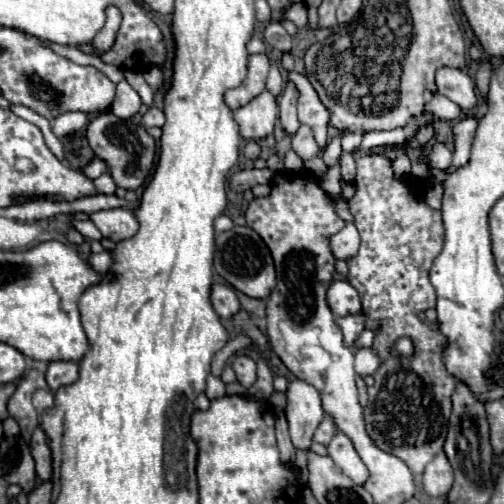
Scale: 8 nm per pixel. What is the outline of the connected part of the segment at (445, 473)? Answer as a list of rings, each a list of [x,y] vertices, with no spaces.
[[[440,452],[424,470],[422,476],[422,486],[424,492],[432,498],[444,498],[452,486],[454,474],[452,474],[452,466],[448,464],[448,458],[444,456],[444,452]]]

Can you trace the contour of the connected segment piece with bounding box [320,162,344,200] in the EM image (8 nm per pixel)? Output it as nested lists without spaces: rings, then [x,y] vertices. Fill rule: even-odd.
[[[336,162],[332,168],[328,168],[328,172],[320,178],[320,186],[334,198],[334,200],[344,200],[342,198],[342,190],[340,190],[340,162]]]

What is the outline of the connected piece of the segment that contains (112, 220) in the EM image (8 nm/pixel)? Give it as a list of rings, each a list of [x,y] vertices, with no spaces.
[[[124,208],[94,212],[90,214],[90,220],[96,224],[96,228],[102,232],[104,238],[110,238],[114,242],[132,238],[138,232],[136,216]]]

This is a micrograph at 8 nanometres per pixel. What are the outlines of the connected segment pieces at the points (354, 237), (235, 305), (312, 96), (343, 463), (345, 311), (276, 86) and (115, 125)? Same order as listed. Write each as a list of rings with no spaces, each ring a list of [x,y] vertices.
[[[346,224],[346,228],[342,228],[338,234],[334,234],[330,238],[330,246],[332,246],[332,254],[338,260],[350,260],[352,256],[356,256],[358,246],[360,246],[360,236],[354,224]]]
[[[212,284],[210,300],[212,300],[212,306],[214,306],[216,314],[222,320],[230,320],[230,316],[240,310],[240,302],[238,302],[238,296],[236,296],[234,288],[230,288],[226,284]]]
[[[290,72],[288,74],[288,82],[296,84],[300,96],[298,96],[298,120],[302,124],[308,124],[314,132],[316,142],[320,144],[320,148],[326,146],[326,130],[328,130],[328,110],[322,106],[322,102],[318,100],[318,94],[314,92],[312,84],[306,80],[304,74],[298,72]]]
[[[338,432],[330,444],[328,444],[328,456],[336,462],[336,466],[346,474],[350,476],[356,484],[364,484],[366,478],[368,478],[368,470],[366,466],[362,464],[358,452],[354,450],[350,438],[342,432]]]
[[[336,280],[328,288],[328,306],[334,316],[350,316],[350,314],[360,314],[362,304],[360,296],[350,286],[348,280]]]
[[[270,60],[270,74],[268,74],[266,88],[268,88],[268,90],[274,94],[274,96],[278,96],[278,94],[282,92],[282,84],[284,84],[282,74],[280,74],[280,70],[278,70],[276,62],[274,62],[274,60]]]
[[[104,112],[104,114],[94,116],[94,120],[90,120],[90,124],[86,128],[86,138],[88,138],[94,154],[106,160],[116,186],[122,186],[126,190],[130,190],[130,188],[136,190],[146,182],[146,178],[154,166],[156,142],[140,124],[136,124],[132,120],[120,120],[112,112]]]

